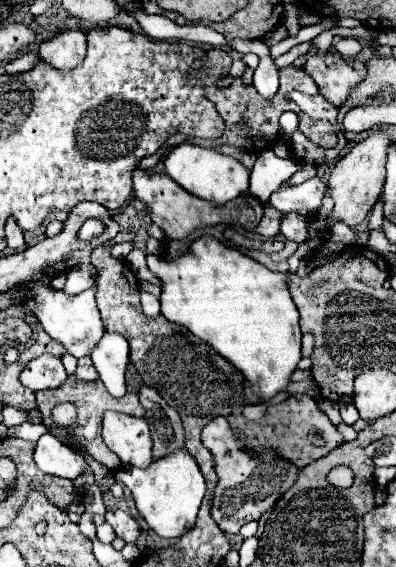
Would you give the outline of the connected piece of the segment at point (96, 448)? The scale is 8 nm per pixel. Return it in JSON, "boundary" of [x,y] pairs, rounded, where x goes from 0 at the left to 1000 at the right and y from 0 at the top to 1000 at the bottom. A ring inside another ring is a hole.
{"boundary":[[[328,642],[323,646],[323,656],[318,656],[318,674],[323,674],[323,691],[308,698],[308,702],[288,702],[273,695],[268,681],[253,674],[253,670],[237,670],[237,674],[207,674],[197,670],[192,663],[172,663],[167,677],[141,684],[141,688],[111,688],[111,691],[96,691],[91,695],[91,705],[96,705],[96,720],[101,727],[111,730],[111,748],[121,748],[126,755],[136,755],[131,748],[131,720],[146,716],[152,709],[182,709],[192,716],[192,741],[177,755],[177,765],[187,765],[197,772],[197,787],[212,790],[237,811],[247,811],[253,818],[263,818],[273,829],[293,829],[303,822],[303,808],[278,794],[268,790],[268,783],[258,780],[258,769],[253,769],[253,758],[258,758],[258,734],[268,723],[293,723],[293,727],[313,727],[313,730],[333,730],[333,734],[364,734],[364,720],[348,705],[348,681],[359,681],[359,667],[348,663],[343,649]]]}

